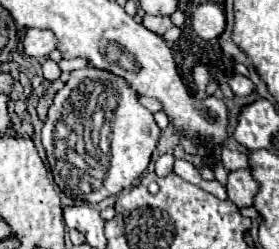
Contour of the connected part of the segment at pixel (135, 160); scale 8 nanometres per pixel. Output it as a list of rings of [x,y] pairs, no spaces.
[[[92,66],[70,72],[70,80],[54,96],[54,102],[48,110],[48,120],[42,128],[42,146],[54,182],[68,198],[88,204],[98,204],[110,196],[116,196],[122,190],[132,188],[146,172],[158,138],[160,128],[156,126],[152,112],[138,102],[138,94],[122,78],[106,70],[96,70]]]

